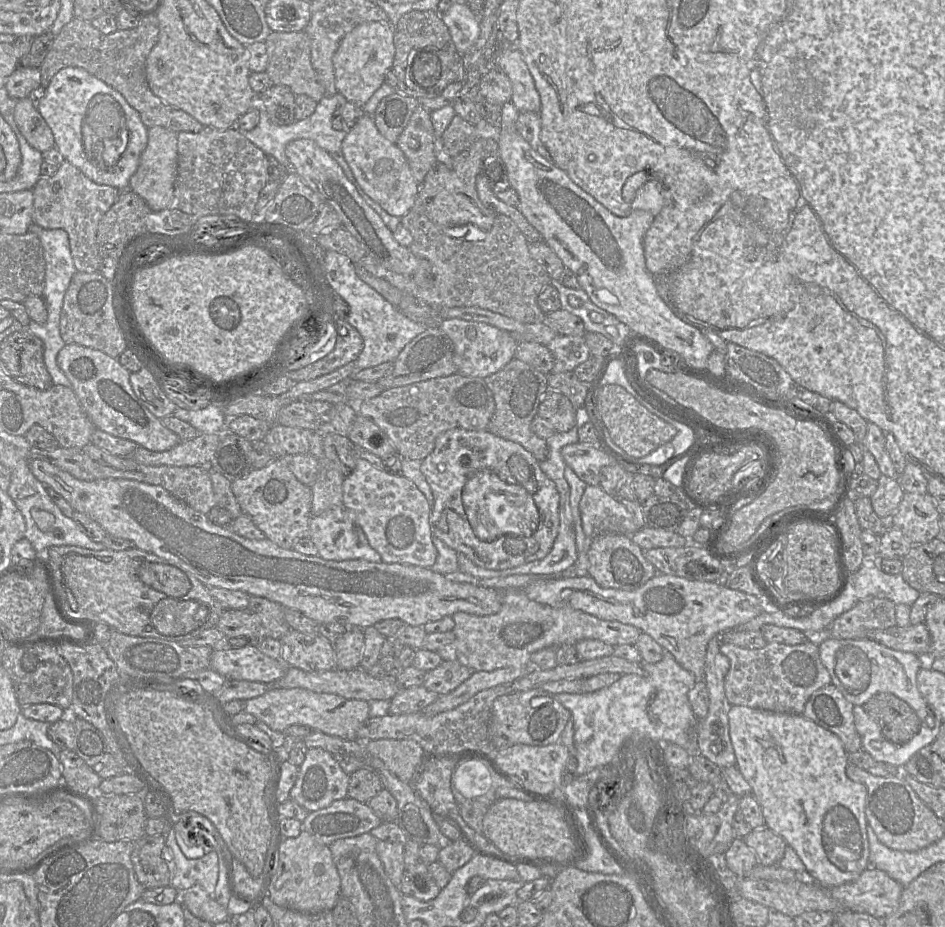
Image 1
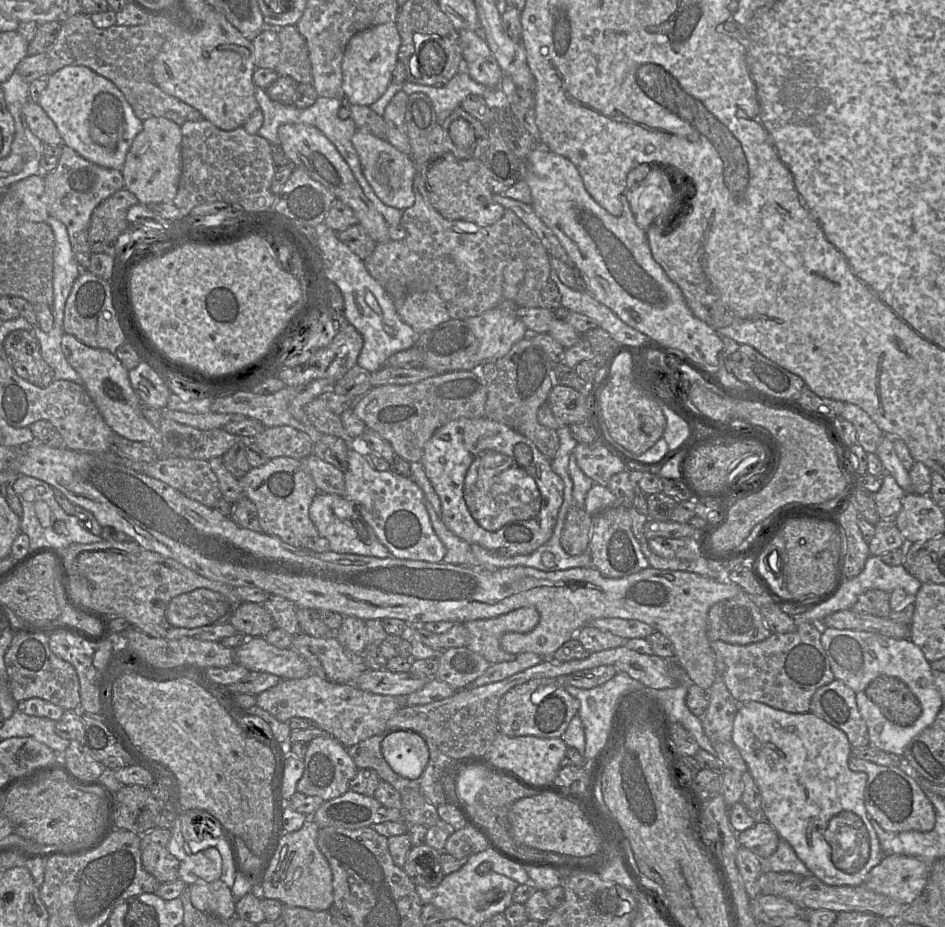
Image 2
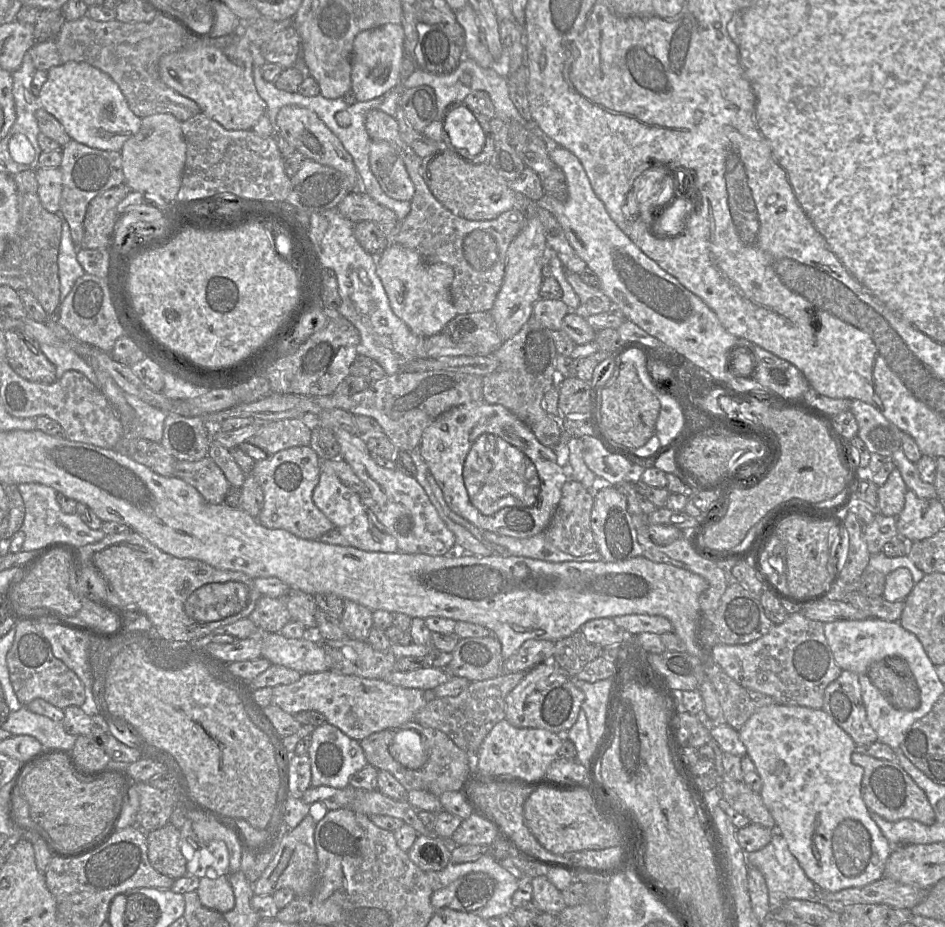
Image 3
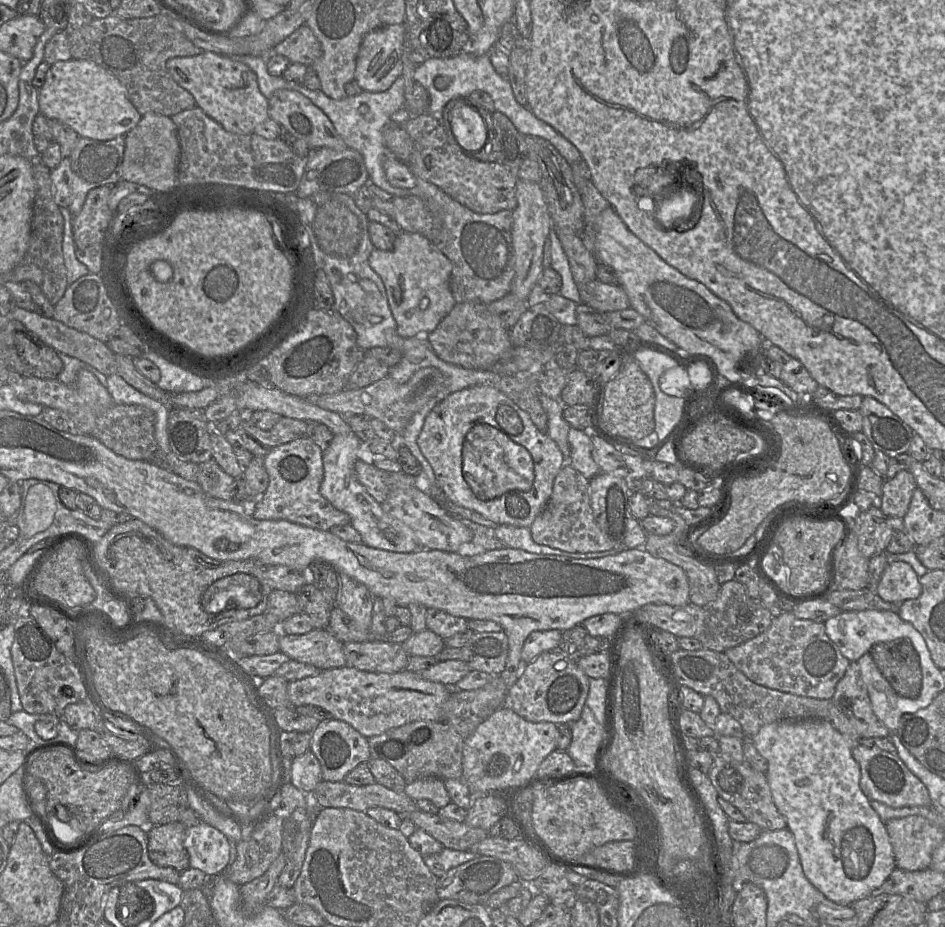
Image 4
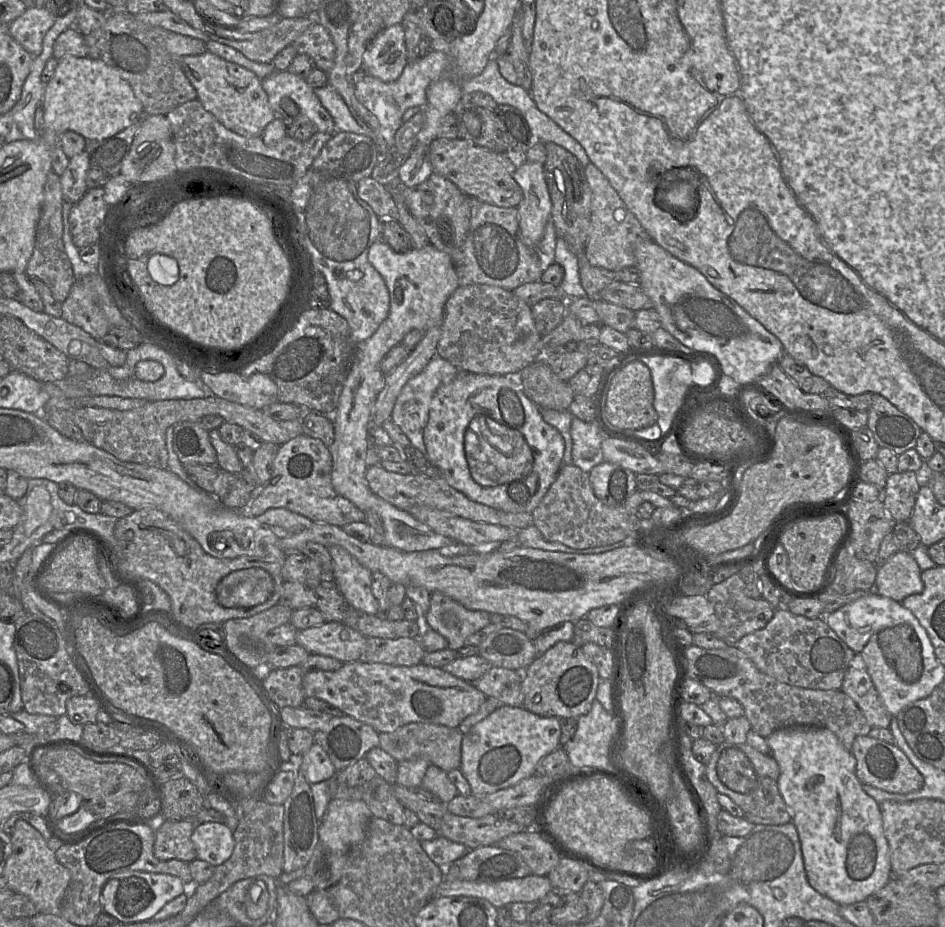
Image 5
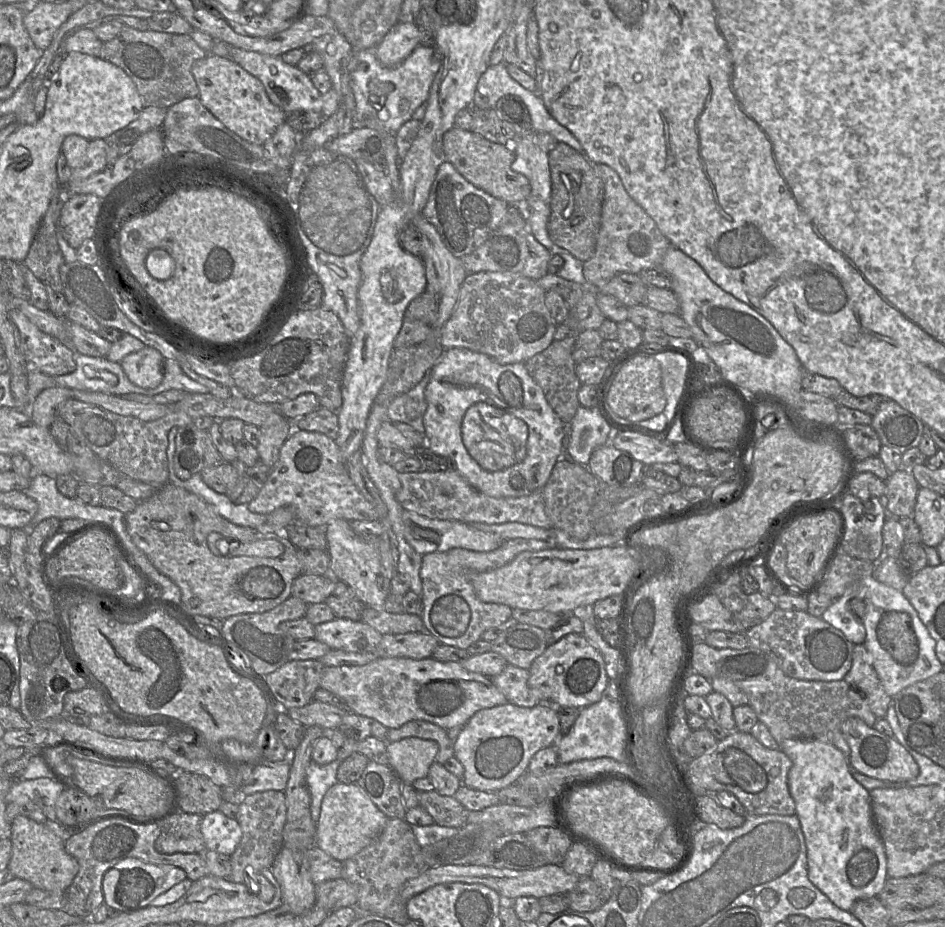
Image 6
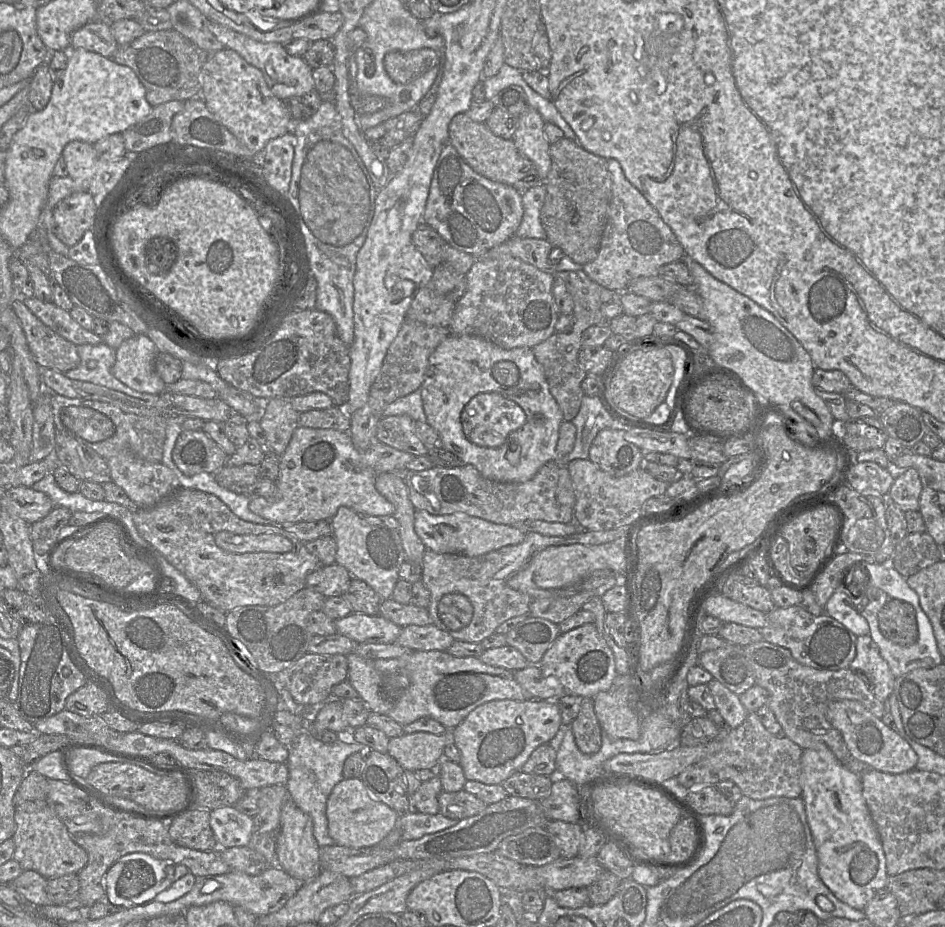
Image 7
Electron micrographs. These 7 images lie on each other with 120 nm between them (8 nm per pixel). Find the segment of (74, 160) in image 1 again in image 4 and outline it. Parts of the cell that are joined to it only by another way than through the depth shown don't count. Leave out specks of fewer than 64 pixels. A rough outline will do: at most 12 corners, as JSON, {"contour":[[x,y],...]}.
{"contour":[[90,60],[50,66],[40,114],[107,141],[141,120]]}

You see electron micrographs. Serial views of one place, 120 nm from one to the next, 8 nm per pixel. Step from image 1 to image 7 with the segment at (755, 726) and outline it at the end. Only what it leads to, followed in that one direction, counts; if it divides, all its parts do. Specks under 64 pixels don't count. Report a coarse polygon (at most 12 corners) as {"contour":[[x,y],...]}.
{"contour":[[804,749],[818,875],[863,910],[889,875],[861,775]]}

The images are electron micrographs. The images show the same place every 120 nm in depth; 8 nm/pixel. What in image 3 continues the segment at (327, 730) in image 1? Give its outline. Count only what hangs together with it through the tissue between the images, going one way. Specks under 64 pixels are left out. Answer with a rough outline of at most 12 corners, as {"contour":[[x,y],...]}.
{"contour":[[331,670],[272,688],[348,737],[414,719],[430,692]]}

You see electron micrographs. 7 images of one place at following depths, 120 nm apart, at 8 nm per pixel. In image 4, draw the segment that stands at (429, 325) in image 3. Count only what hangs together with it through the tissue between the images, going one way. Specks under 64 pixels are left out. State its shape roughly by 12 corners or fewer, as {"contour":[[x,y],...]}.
{"contour":[[401,231],[369,264],[397,333],[427,338],[456,304],[452,264]]}

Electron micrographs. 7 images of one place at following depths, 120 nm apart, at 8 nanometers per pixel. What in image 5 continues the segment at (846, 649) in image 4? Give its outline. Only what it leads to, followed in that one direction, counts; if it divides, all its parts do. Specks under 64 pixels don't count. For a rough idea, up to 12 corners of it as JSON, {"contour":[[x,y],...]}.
{"contour":[[874,590],[823,615],[855,653],[870,637],[918,620]]}

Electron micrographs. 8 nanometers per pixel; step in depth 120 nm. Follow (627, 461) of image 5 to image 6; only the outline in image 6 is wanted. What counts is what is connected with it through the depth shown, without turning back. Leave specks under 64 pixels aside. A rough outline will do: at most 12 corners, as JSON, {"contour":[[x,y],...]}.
{"contour":[[613,433],[609,443],[643,465],[677,462],[669,445],[646,434]]}

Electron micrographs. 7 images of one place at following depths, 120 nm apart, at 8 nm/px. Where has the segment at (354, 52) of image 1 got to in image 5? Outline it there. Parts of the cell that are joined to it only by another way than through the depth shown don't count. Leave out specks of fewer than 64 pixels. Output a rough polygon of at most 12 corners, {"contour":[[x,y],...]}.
{"contour":[[402,24],[368,44],[362,70],[397,80],[408,63]]}

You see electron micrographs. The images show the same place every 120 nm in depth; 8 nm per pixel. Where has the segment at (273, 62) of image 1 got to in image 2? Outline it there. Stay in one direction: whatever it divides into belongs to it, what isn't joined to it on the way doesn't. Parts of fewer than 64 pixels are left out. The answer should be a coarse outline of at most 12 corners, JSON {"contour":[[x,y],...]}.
{"contour":[[296,26],[277,28],[279,76],[313,85],[307,44]]}

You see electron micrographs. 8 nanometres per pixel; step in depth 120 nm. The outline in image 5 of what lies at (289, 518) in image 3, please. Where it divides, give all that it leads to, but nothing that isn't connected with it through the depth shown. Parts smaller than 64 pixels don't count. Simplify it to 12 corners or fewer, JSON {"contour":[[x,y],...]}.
{"contour":[[305,434],[279,447],[252,515],[285,508],[343,527],[365,512],[334,490],[332,456]]}

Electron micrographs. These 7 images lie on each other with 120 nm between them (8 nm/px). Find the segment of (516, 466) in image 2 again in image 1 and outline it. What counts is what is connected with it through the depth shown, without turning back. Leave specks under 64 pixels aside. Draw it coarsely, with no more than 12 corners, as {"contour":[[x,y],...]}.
{"contour":[[488,429],[441,433],[432,534],[477,566],[545,558],[560,495]]}

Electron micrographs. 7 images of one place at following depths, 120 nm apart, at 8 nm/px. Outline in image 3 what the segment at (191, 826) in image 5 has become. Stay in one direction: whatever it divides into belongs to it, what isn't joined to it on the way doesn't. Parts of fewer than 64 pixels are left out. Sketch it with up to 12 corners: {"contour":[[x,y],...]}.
{"contour":[[180,829],[147,832],[148,859],[174,880],[187,874]]}

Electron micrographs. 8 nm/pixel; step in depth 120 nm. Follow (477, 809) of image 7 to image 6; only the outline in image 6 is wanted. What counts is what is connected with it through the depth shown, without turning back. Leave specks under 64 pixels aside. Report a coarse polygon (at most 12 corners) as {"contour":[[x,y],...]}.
{"contour":[[417,792],[435,824],[459,828],[469,811],[453,796]]}

